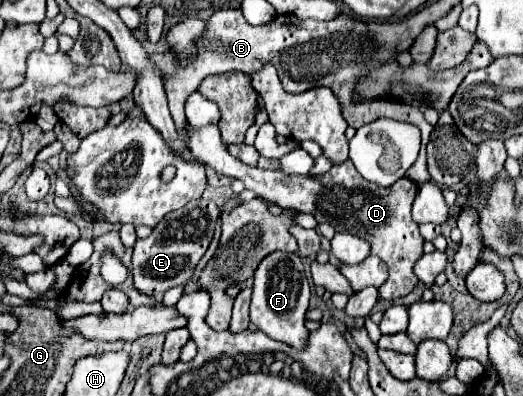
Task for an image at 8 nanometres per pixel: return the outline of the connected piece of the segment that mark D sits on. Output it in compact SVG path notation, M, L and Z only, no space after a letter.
M216 125L190 129L190 153L194 159L204 161L216 173L240 179L246 189L254 191L258 197L276 203L280 207L290 207L300 213L310 213L318 223L330 223L338 233L350 233L366 239L370 243L370 253L378 255L388 265L388 279L378 289L382 299L400 299L408 295L418 277L414 275L414 263L424 255L424 237L418 231L418 223L410 217L418 185L408 177L398 179L392 187L380 187L366 181L354 167L350 159L334 165L324 175L286 175L282 169L258 169L242 163L226 151Z

